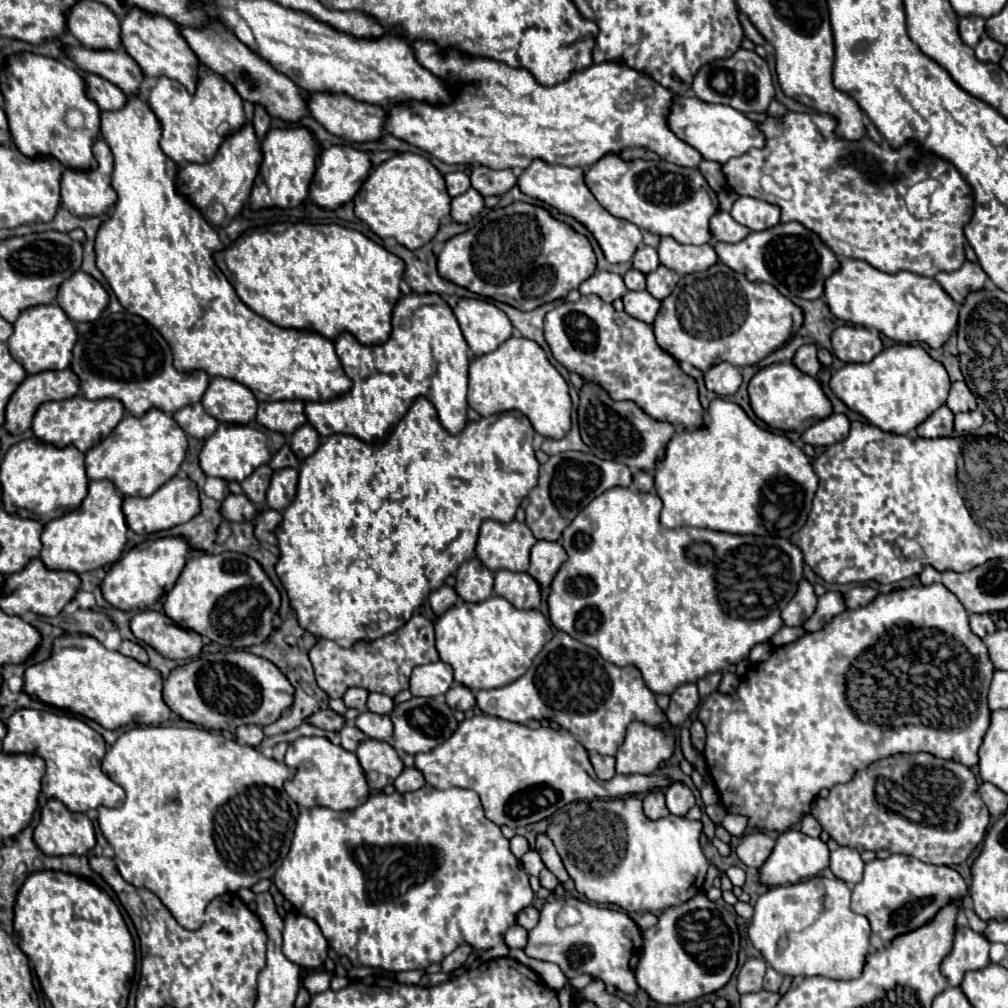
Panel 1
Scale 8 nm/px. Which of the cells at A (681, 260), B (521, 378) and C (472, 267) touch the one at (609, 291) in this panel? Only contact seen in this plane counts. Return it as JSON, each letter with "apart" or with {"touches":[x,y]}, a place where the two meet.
{"A":"apart","B":"apart","C":{"touches":[586,279]}}

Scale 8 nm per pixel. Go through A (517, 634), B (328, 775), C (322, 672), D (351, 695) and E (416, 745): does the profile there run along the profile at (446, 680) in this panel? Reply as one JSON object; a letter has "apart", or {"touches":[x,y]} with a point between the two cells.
{"A":{"touches":[450,665]},"B":"apart","C":{"touches":[419,665]},"D":"apart","E":{"touches":[427,696]}}

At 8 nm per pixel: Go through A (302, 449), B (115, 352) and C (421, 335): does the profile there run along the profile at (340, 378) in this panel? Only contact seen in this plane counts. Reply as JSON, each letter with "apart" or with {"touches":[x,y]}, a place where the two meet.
{"A":"apart","B":{"touches":[167,344]},"C":{"touches":[346,375]}}

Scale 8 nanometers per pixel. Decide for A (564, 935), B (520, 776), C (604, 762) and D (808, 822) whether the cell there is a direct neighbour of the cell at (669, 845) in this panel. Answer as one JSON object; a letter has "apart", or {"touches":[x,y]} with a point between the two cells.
{"A":{"touches":[597,904]},"B":{"touches":[590,800]},"C":"apart","D":"apart"}

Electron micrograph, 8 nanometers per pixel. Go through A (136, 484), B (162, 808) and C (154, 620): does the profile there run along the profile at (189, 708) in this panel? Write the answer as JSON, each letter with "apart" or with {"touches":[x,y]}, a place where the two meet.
{"A":"apart","B":{"touches":[209,729]},"C":{"touches":[193,657]}}

